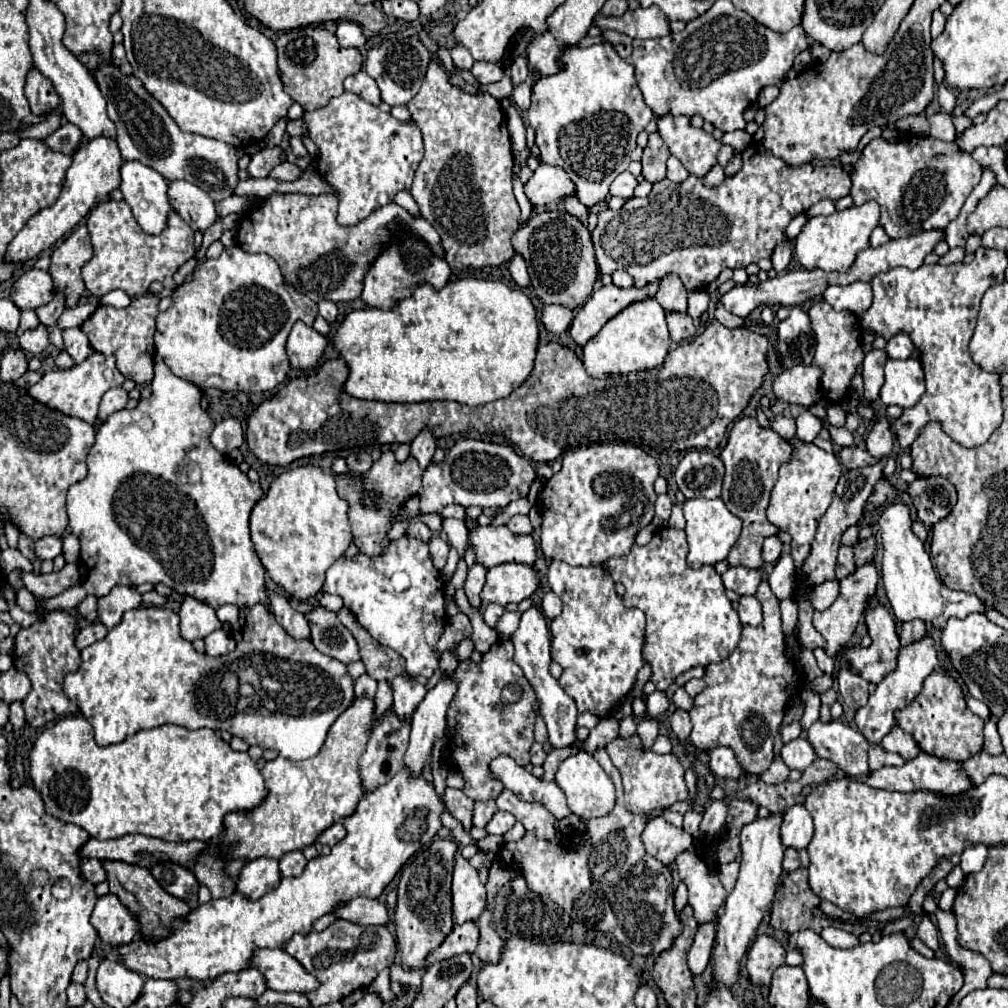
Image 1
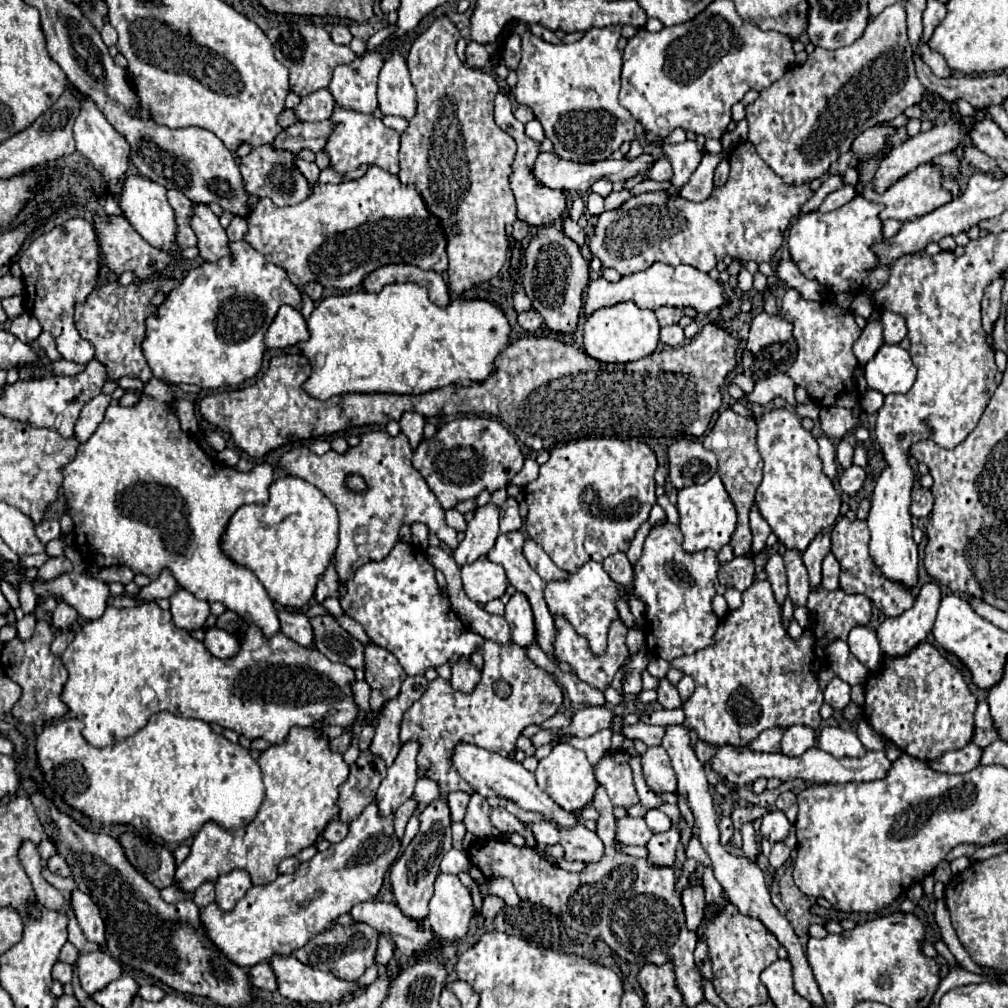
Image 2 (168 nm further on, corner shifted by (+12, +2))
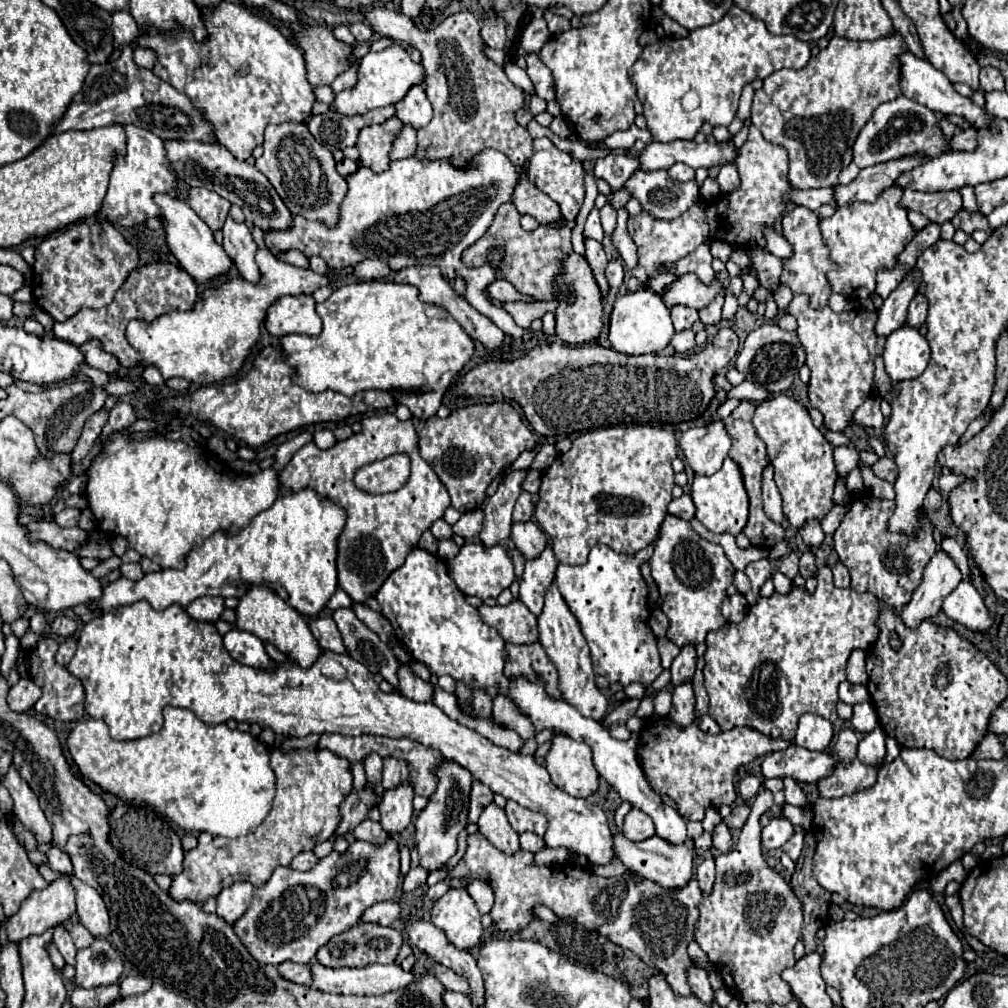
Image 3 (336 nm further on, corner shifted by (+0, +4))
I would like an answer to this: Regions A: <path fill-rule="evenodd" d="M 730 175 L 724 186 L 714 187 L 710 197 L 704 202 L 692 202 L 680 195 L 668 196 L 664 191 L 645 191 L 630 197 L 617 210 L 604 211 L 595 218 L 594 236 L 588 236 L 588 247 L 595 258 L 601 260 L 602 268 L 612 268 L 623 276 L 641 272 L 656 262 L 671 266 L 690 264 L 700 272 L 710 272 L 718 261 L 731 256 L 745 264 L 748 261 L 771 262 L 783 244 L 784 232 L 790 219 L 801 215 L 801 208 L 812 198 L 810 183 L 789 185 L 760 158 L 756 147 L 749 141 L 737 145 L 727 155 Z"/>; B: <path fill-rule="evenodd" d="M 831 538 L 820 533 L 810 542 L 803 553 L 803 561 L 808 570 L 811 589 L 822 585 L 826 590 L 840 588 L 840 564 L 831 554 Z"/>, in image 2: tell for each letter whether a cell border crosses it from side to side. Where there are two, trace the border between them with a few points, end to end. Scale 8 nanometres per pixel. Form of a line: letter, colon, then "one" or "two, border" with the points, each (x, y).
A: one
B: two, border (830, 553), (821, 561), (821, 584)

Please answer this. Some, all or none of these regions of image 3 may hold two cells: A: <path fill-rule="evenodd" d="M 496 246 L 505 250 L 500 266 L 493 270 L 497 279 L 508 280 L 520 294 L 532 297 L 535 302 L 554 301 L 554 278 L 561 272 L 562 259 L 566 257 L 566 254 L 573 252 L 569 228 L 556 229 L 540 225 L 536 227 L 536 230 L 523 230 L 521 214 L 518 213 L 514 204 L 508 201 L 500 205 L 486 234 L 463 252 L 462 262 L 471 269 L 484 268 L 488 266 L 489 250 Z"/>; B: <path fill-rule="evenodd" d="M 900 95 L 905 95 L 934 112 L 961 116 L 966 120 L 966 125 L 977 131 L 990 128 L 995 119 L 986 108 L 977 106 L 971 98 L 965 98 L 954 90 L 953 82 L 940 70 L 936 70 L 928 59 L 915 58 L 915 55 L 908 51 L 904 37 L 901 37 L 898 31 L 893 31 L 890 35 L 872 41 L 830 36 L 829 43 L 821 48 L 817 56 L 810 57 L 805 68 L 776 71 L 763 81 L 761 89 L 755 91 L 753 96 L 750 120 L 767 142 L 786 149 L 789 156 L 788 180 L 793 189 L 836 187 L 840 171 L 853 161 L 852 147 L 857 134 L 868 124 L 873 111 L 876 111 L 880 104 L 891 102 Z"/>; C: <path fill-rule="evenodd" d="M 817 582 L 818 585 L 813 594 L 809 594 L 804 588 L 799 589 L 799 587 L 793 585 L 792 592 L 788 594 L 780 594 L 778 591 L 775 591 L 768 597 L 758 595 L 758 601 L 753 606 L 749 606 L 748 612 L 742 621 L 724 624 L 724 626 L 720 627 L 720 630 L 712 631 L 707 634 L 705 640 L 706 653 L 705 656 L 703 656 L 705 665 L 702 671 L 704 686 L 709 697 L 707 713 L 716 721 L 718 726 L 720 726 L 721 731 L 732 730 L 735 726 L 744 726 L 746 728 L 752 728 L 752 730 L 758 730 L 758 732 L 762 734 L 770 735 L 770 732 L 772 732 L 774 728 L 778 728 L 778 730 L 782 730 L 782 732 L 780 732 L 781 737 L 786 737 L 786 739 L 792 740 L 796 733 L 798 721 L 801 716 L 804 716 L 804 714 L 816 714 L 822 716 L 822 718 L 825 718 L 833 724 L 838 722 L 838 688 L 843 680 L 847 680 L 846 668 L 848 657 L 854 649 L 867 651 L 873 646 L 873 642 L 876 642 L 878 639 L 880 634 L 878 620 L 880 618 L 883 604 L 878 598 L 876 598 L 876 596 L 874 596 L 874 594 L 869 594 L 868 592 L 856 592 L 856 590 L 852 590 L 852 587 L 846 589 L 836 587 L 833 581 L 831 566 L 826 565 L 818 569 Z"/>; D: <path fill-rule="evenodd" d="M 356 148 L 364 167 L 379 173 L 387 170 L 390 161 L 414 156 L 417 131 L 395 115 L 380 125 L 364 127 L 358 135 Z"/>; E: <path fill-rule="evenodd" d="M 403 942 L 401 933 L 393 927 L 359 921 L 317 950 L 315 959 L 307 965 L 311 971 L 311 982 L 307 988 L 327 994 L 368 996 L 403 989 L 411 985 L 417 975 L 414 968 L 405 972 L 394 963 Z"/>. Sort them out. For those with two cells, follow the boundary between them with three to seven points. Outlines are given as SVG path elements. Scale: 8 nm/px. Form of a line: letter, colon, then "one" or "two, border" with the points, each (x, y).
A: one
B: two, border (907, 51), (899, 56), (901, 74), (899, 85), (903, 94)
C: one
D: two, border (403, 124), (391, 143), (388, 155), (391, 160)
E: two, border (315, 960), (329, 967), (363, 967), (375, 962), (393, 963)

